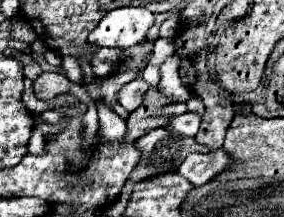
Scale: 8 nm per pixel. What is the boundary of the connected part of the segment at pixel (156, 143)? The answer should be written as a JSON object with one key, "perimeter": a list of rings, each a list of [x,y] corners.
{"perimeter":[[[152,129],[144,137],[136,141],[136,147],[140,149],[140,163],[132,171],[130,183],[136,183],[138,179],[162,175],[176,171],[178,165],[190,155],[190,153],[208,153],[204,145],[198,145],[190,137],[182,137],[176,133],[168,133],[164,129]]]}

